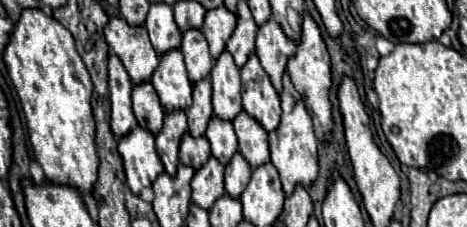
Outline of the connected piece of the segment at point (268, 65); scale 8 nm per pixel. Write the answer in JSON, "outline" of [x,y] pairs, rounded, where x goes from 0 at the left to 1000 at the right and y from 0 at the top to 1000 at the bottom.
{"outline":[[[578,84],[574,101],[565,101],[552,128],[552,163],[548,163],[548,242],[565,295],[565,313],[574,322],[582,374],[591,383],[595,419],[600,419],[600,383],[604,383],[604,330],[617,304],[617,260],[634,233],[634,198],[608,154],[604,119]]]}

